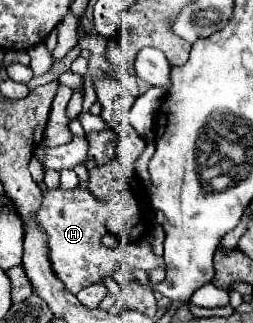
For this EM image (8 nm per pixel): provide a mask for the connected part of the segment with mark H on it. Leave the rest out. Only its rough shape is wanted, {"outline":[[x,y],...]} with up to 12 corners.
{"outline":[[44,190],[36,220],[56,276],[76,294],[123,261],[164,266],[146,242],[100,242],[108,204]]}

